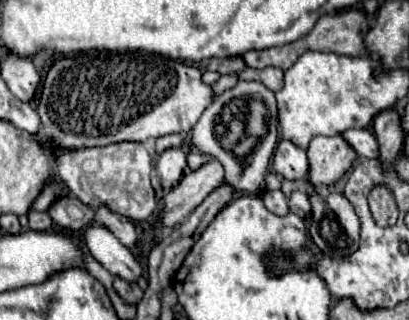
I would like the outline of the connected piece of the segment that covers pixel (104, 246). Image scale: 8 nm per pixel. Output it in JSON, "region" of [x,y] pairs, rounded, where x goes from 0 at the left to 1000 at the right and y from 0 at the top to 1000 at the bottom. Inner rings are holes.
{"region":[[[222,703],[208,716],[208,766],[218,791],[281,866],[335,884],[350,866],[350,834],[325,803],[325,791],[291,759],[291,747],[262,716],[242,703]]]}

